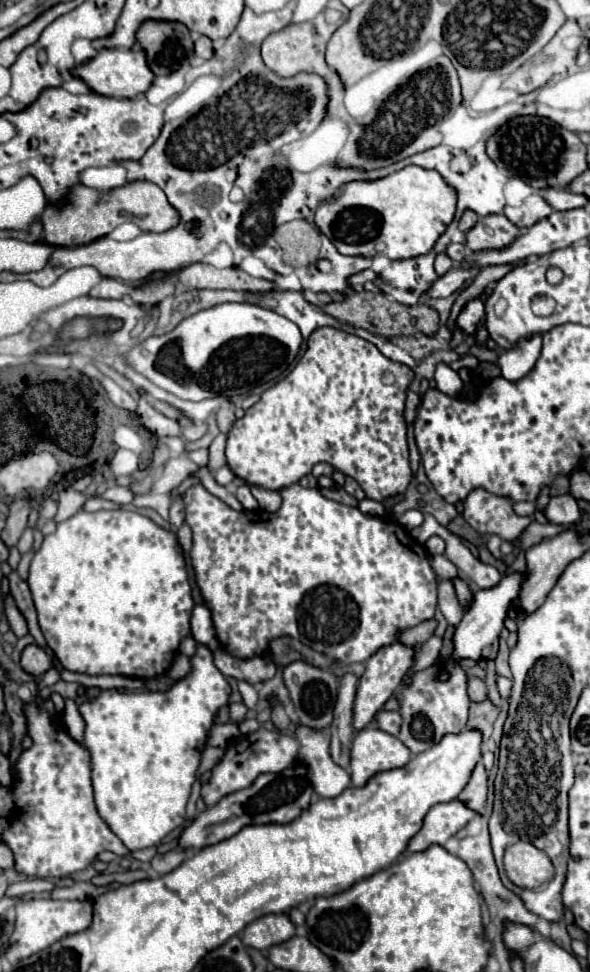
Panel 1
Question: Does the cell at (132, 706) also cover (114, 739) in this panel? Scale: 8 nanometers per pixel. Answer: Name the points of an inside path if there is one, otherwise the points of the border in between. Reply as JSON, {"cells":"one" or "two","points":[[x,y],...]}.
{"cells":"one","points":[[120,723]]}

